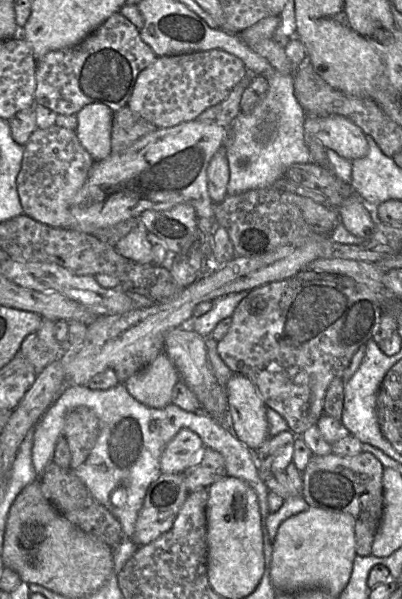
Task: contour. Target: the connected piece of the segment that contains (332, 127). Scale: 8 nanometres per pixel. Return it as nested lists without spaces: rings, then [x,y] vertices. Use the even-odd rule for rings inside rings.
[[[329,115],[322,118],[317,137],[326,149],[333,150],[351,162],[368,153],[366,135],[344,116]]]

